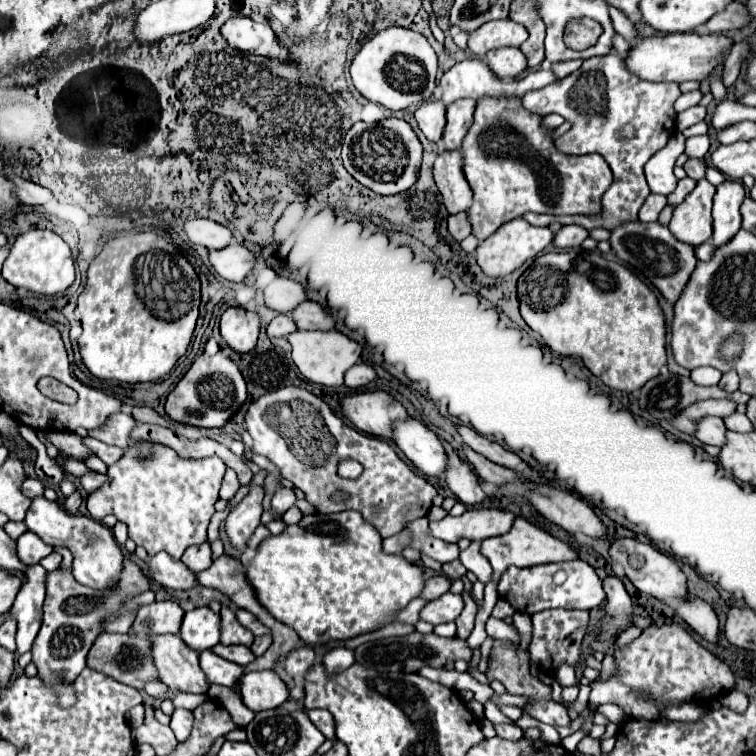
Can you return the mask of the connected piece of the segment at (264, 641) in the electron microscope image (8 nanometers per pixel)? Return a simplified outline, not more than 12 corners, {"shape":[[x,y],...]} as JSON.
{"shape":[[260,636],[250,650],[262,656],[272,644],[272,636]]}

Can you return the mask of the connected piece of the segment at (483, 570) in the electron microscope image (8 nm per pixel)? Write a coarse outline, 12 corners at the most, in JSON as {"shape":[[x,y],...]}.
{"shape":[[472,542],[458,560],[482,584],[490,580],[490,564],[480,554],[480,542]]}

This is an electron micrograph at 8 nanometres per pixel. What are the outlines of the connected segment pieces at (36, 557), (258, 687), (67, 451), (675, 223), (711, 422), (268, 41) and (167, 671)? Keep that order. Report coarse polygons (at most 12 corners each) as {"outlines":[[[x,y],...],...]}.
{"outlines":[[[34,532],[18,540],[18,558],[24,564],[38,564],[54,548]],[[274,670],[240,678],[252,712],[282,706],[290,692]],[[46,432],[60,454],[84,460],[92,454],[78,434]],[[706,178],[674,210],[668,228],[696,248],[712,236],[716,188]],[[704,416],[696,424],[694,438],[702,444],[722,446],[722,418]],[[238,16],[220,32],[236,50],[286,60],[264,22]],[[176,634],[150,636],[160,682],[206,694],[200,654]]]}

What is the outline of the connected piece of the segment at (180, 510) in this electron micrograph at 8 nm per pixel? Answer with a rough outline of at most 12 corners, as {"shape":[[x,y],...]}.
{"shape":[[130,442],[88,494],[148,556],[206,542],[226,464]]}

